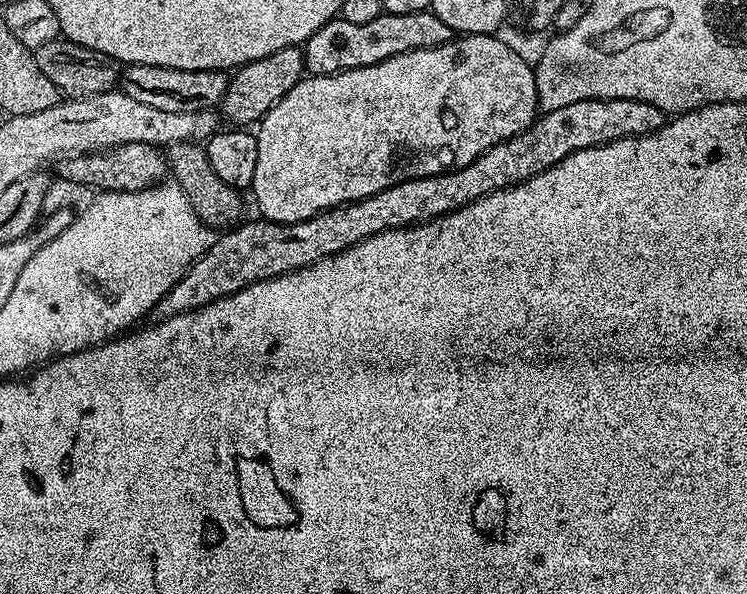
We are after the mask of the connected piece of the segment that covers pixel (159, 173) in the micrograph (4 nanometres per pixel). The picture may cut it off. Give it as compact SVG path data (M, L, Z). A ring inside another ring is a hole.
M117 144L111 150L89 152L64 158L55 165L56 172L72 184L89 184L100 192L137 192L139 188L155 186L165 179L168 162L159 147L150 144Z

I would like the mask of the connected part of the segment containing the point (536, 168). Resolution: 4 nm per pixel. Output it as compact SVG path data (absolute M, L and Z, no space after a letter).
M579 100L558 110L537 115L532 125L514 138L495 144L470 166L454 168L437 176L398 182L370 198L328 208L314 218L279 224L255 218L249 224L240 222L231 230L217 235L212 244L190 266L182 279L155 306L157 317L177 316L206 306L223 296L234 294L259 280L269 280L287 272L310 266L327 256L345 252L350 246L395 228L411 228L437 216L458 210L478 198L503 188L512 188L524 180L542 174L550 166L562 162L570 154L599 144L609 144L627 136L645 136L666 123L666 114L650 102L641 100Z

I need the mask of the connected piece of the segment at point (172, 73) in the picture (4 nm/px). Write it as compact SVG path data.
M129 64L122 72L122 90L134 98L134 102L171 112L206 112L215 109L228 88L228 82L229 77L220 70L178 70L161 64Z

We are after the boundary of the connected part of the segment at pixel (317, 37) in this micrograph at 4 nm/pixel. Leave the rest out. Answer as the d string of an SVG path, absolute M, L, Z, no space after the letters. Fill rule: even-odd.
M431 10L418 14L382 14L374 18L374 22L359 26L337 18L304 41L304 70L313 76L333 76L362 66L374 66L386 58L394 58L410 50L442 46L453 38L452 28L446 26L446 22L442 22L442 18L435 16Z

